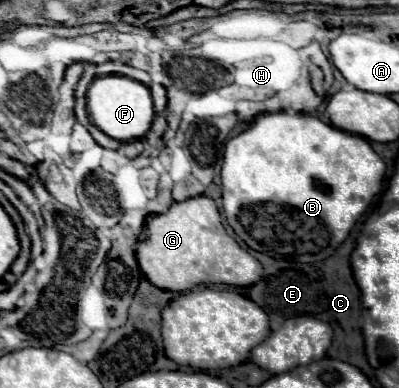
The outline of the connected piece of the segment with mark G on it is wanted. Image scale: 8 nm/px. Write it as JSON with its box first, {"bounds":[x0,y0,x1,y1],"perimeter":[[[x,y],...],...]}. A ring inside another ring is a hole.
{"bounds":[135,196,263,292],"perimeter":[[[207,196],[175,202],[165,214],[149,216],[135,256],[147,280],[171,292],[183,292],[197,284],[253,286],[263,276],[263,266],[225,232],[219,210]]]}

